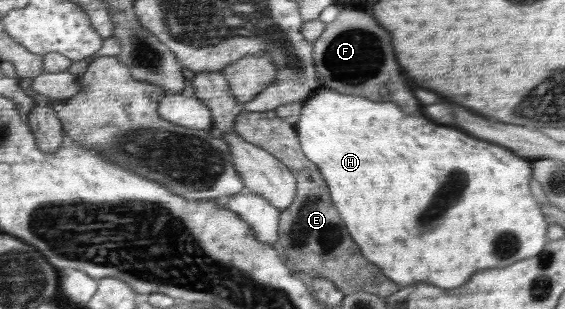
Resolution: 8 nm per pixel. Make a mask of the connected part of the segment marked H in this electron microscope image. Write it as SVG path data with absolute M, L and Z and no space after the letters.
M324 87L320 88L320 90L316 90L316 94L312 94L306 102L303 103L302 112L300 112L300 116L298 118L298 123L295 124L293 129L296 130L296 135L298 135L298 141L300 141L300 147L302 152L307 156L307 159L310 162L313 162L317 165L318 170L321 172L323 179L326 181L327 187L329 188L329 193L331 194L331 201L335 204L337 208L337 212L339 216L344 221L345 227L349 232L349 235L352 237L352 240L360 247L361 253L376 266L381 268L381 271L391 280L397 282L399 285L413 285L414 282L430 282L430 284L434 284L434 286L442 286L442 288L456 288L456 286L462 286L472 274L474 274L474 270L484 270L484 268L504 268L504 266L513 265L514 262L518 262L524 260L525 258L533 257L534 255L540 254L544 245L547 243L546 233L547 233L547 222L545 221L544 214L542 213L541 206L536 202L534 196L532 196L532 192L528 192L530 188L528 188L528 180L533 178L533 168L532 168L532 160L525 159L515 155L510 150L506 150L506 148L502 148L502 146L496 146L496 144L490 144L490 142L486 142L486 140L476 140L476 138L470 138L470 136L466 136L464 132L458 132L458 130L454 130L454 128L448 128L448 126L436 126L436 124L432 124L432 122L428 122L424 116L420 116L418 112L414 112L414 114L402 114L402 110L396 106L396 104L392 104L392 102L372 102L372 100L368 100L368 98L364 98L358 95L350 95L350 94L340 94L340 92L334 92L334 90L330 90L330 88Z

